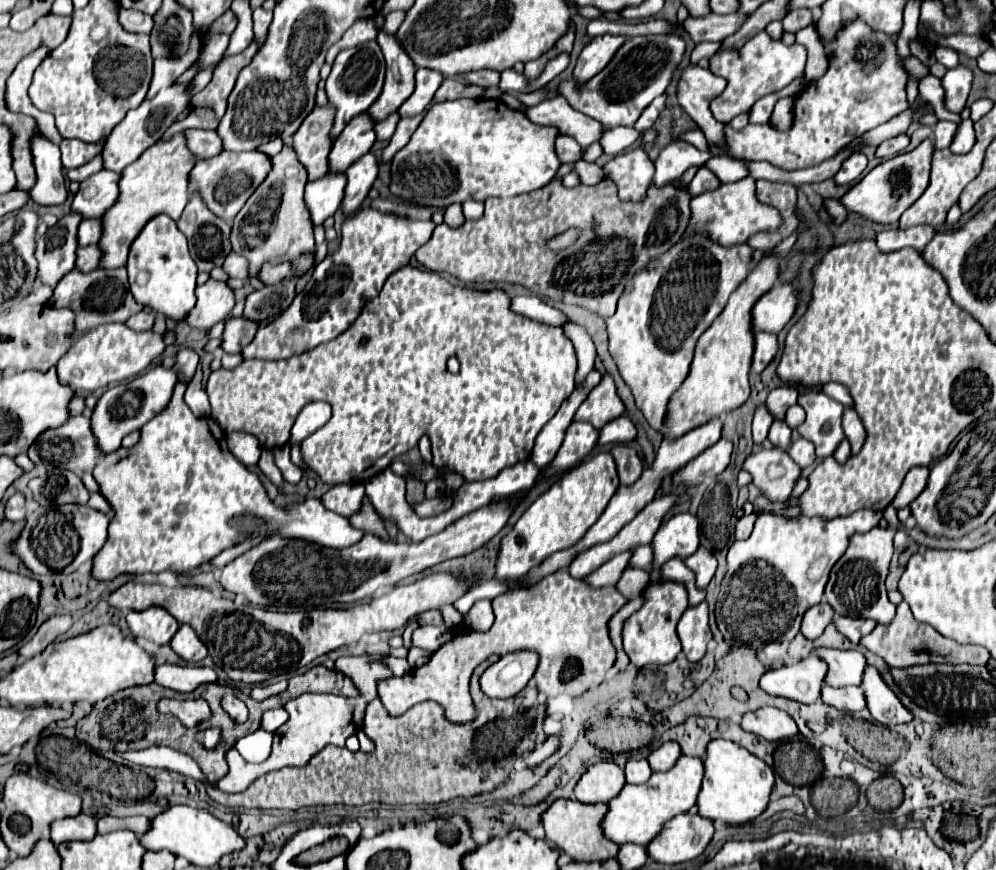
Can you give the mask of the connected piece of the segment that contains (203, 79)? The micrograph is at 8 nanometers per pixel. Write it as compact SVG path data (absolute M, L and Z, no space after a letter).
M211 65L211 67L207 67L207 69L203 69L203 71L199 71L199 73L195 75L193 87L190 91L191 97L193 97L197 91L201 91L201 89L209 83L209 79L211 79L211 75L213 75L213 69L215 69L215 65Z

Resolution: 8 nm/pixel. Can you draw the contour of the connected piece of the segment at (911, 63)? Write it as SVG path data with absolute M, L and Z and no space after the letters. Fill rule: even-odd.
M909 57L909 59L903 59L903 63L905 63L905 67L907 67L909 75L925 77L925 75L929 73L929 69L927 69L927 67L925 67L921 61L917 61L917 59L913 59L913 57Z

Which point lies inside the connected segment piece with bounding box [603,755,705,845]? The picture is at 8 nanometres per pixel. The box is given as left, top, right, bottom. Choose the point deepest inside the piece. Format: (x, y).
(637, 815)

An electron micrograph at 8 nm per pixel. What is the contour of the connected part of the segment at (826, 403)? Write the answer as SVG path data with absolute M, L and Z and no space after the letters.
M807 391L799 395L797 403L807 413L805 421L797 427L801 437L815 443L817 457L825 459L833 455L837 445L845 439L841 429L841 415L845 407L821 391Z

